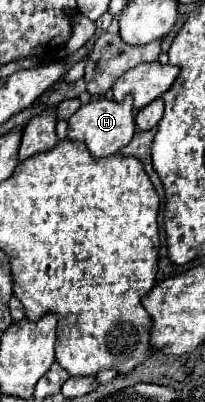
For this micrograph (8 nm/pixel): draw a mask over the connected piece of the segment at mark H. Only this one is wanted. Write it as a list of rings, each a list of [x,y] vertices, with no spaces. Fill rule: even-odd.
[[[125,96],[123,102],[101,98],[101,100],[95,100],[95,102],[81,106],[69,118],[69,130],[67,130],[67,138],[85,142],[93,156],[109,156],[109,154],[119,152],[123,146],[127,146],[131,142],[133,134],[135,134],[133,96]]]

